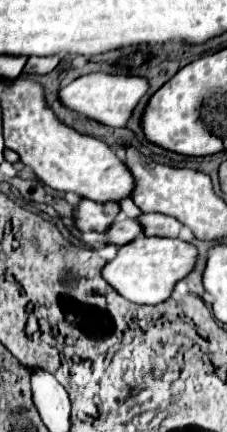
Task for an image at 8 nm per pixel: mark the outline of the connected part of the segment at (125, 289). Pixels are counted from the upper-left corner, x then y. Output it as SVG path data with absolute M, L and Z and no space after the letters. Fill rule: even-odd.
M135 237L135 241L123 245L115 259L107 261L101 269L101 277L127 301L139 305L157 305L165 301L173 285L183 279L195 263L197 249L181 239L165 237Z

